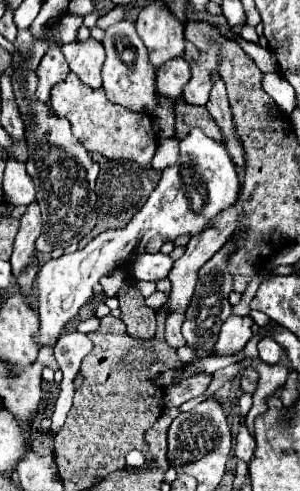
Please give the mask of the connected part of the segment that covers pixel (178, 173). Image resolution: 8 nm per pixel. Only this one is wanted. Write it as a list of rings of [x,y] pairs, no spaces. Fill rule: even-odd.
[[[200,129],[190,131],[190,135],[180,141],[180,157],[178,161],[162,171],[162,179],[144,203],[144,207],[132,217],[132,221],[122,229],[108,229],[96,235],[86,247],[76,249],[74,253],[64,253],[58,259],[50,259],[36,277],[38,287],[38,315],[40,315],[40,331],[36,337],[38,345],[48,345],[56,341],[64,329],[64,325],[76,317],[78,309],[92,297],[92,287],[100,281],[102,275],[118,269],[120,265],[134,261],[144,253],[150,237],[162,237],[166,241],[174,241],[182,235],[198,235],[206,225],[224,209],[236,203],[240,193],[238,173],[226,147],[212,141]],[[192,195],[202,195],[204,207],[200,211],[192,209]]]

